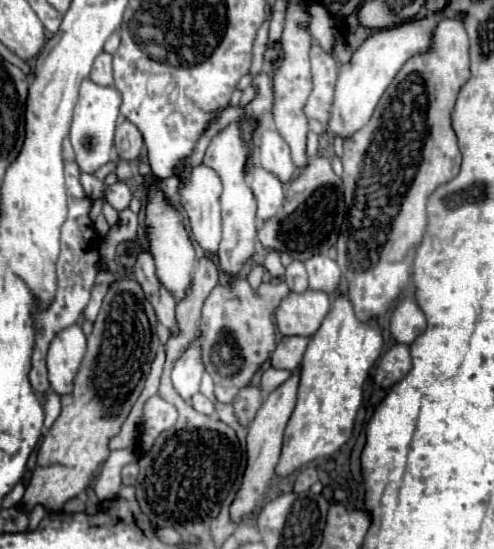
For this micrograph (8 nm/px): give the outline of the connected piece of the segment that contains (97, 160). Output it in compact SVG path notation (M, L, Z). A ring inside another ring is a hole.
M84 79L80 85L80 97L74 107L74 117L70 125L70 141L76 153L76 163L82 173L94 173L98 167L110 161L112 151L112 139L114 139L114 127L118 119L118 107L120 107L120 93L114 87L102 87L92 83L90 79Z

